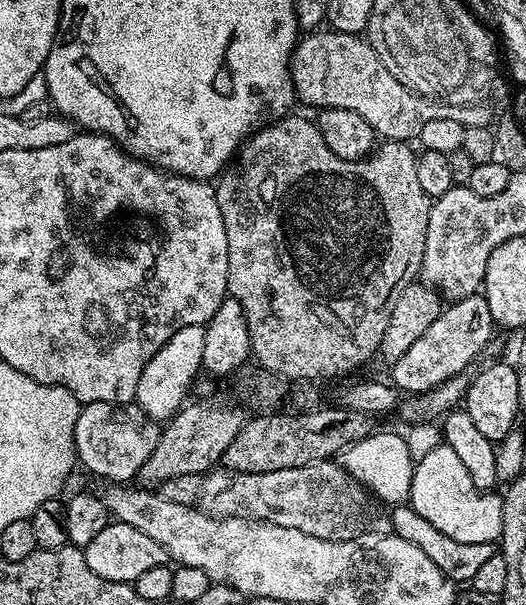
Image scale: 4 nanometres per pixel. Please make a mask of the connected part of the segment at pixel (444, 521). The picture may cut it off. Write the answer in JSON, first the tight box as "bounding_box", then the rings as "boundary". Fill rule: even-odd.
{"bounding_box":[408,445,503,545],"boundary":[[[441,445],[426,453],[426,457],[415,460],[408,498],[410,506],[426,517],[438,533],[446,533],[446,537],[454,537],[454,541],[466,541],[466,545],[495,544],[500,538],[503,498],[499,494],[477,489],[454,449]]]}

